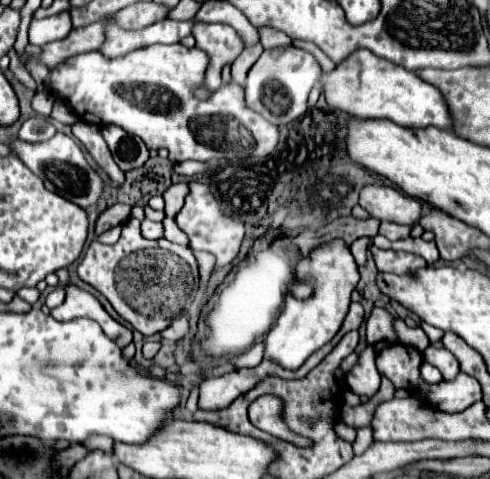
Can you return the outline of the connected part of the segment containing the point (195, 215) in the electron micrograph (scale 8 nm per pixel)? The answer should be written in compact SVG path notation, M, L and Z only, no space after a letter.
M199 181L189 183L189 195L185 199L183 209L175 215L175 221L179 229L189 237L191 249L199 249L199 251L207 251L215 255L215 269L229 265L237 257L241 241L245 237L245 225L241 221L227 217L221 211L221 205L217 203L215 195L209 191L209 185L199 183Z

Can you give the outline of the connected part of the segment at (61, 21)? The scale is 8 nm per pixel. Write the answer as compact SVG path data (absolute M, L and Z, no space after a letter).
M67 11L45 19L33 19L29 25L29 43L47 45L51 41L67 37L69 31L71 31L71 17Z

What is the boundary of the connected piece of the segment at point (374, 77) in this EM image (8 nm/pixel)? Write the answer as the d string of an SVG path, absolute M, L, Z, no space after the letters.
M355 51L343 63L339 63L335 71L323 73L321 83L327 103L333 109L341 109L357 119L389 119L407 129L455 129L449 105L445 103L445 97L437 87L427 81L421 81L417 73L387 63L371 51Z

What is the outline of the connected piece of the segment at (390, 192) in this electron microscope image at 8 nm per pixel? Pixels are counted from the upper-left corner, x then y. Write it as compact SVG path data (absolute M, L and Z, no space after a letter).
M367 185L361 189L359 205L379 221L393 221L399 225L415 225L423 215L423 203L405 195L401 189L387 185Z

